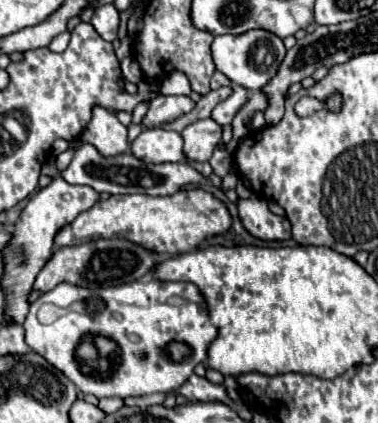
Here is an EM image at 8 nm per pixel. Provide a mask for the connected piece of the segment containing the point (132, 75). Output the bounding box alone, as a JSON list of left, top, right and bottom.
[121,57,143,84]

